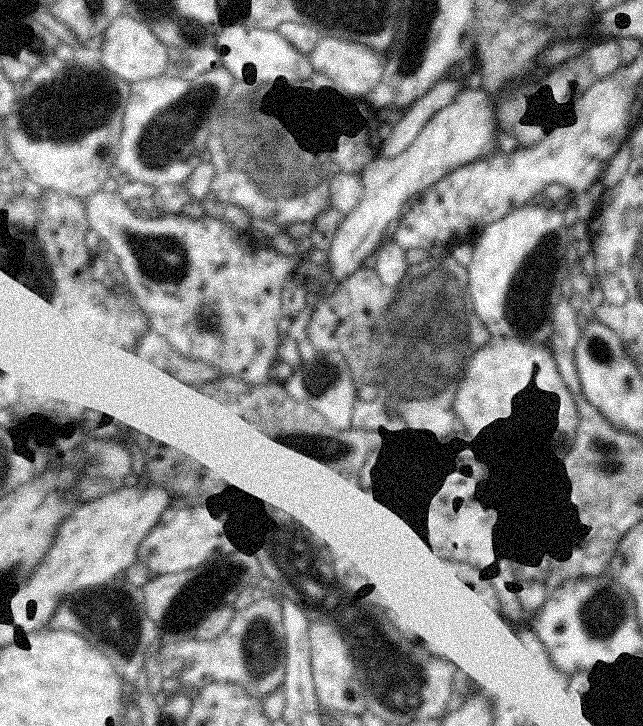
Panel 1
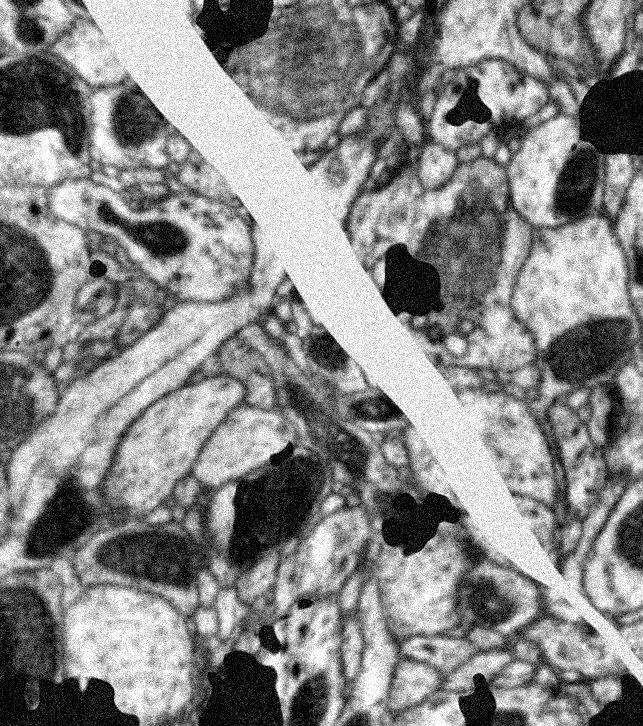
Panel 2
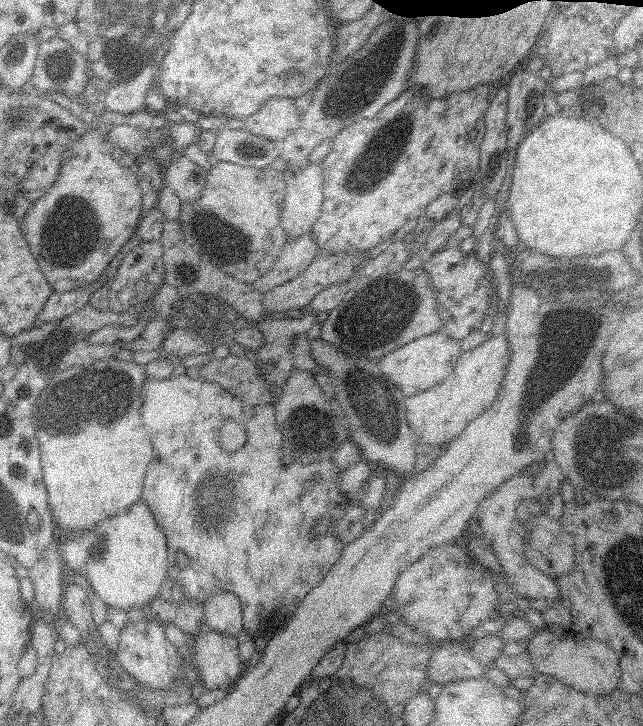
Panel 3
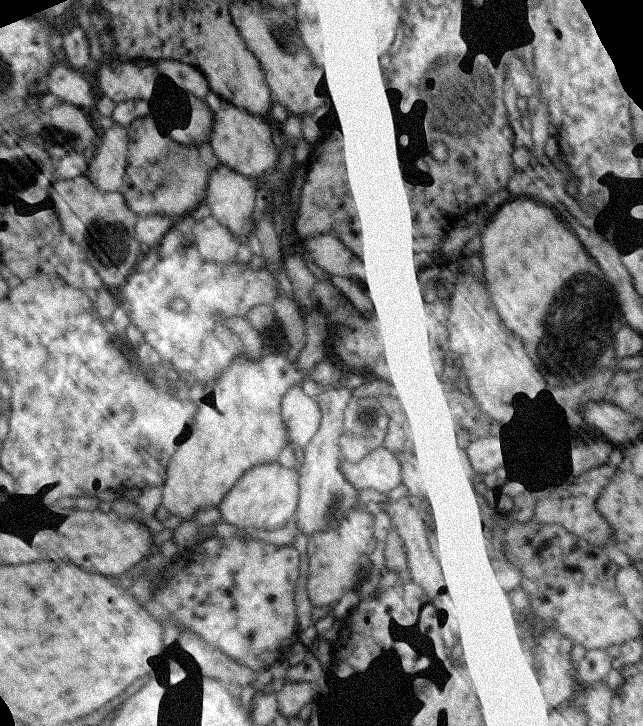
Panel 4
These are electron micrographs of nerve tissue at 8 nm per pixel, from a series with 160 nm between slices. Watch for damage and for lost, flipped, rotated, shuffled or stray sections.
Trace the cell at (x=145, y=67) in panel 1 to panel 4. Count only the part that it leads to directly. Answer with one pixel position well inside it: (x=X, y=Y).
(x=104, y=224)

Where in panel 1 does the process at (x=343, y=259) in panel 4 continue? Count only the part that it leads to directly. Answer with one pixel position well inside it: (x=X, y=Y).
(x=393, y=263)

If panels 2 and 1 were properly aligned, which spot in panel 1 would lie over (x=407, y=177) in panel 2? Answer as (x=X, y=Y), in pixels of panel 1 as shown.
(x=365, y=268)

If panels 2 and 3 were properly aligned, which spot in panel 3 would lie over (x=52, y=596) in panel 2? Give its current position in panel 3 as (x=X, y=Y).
(x=634, y=253)

